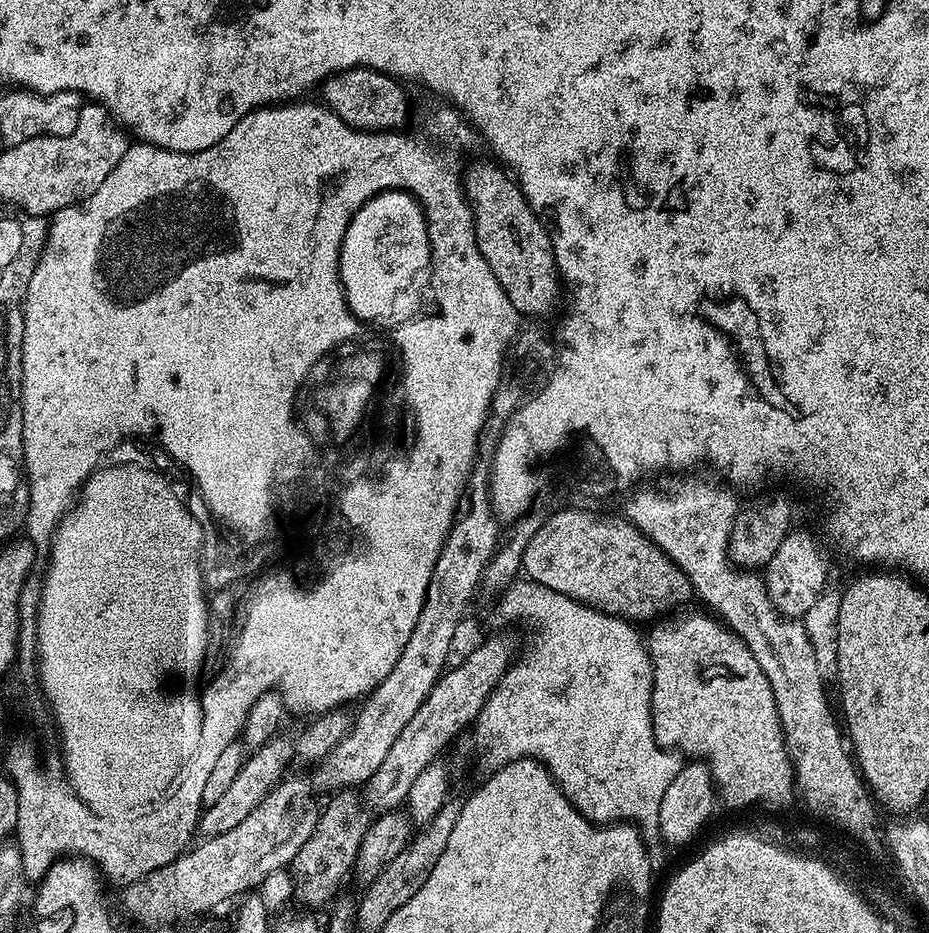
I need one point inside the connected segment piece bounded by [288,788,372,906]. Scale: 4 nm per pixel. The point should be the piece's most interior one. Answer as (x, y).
(319, 869)

